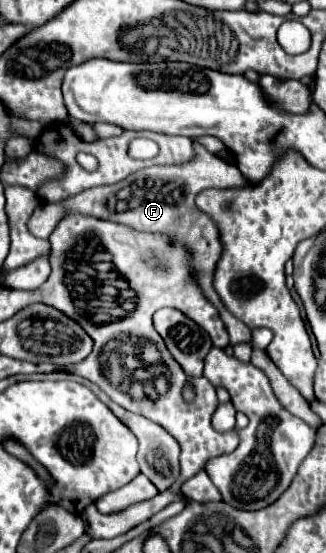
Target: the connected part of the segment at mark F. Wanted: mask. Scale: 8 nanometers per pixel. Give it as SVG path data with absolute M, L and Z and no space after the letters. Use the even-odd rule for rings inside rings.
M192 138L192 146L194 146L194 156L188 162L172 164L172 166L142 168L142 170L134 172L132 176L128 176L124 182L116 182L110 186L94 186L94 188L88 188L72 198L62 200L62 202L40 202L36 206L36 210L32 212L32 216L28 218L28 230L38 238L48 238L52 234L54 226L58 226L58 222L72 212L102 218L102 220L120 222L124 226L130 226L136 232L166 234L168 238L174 232L172 226L192 226L192 222L196 222L197 281L205 296L218 308L222 322L230 334L230 344L234 346L238 342L250 342L252 340L250 328L226 310L226 306L222 304L213 287L214 266L216 266L216 260L220 258L220 236L218 236L214 222L206 214L202 214L194 204L194 198L200 190L244 186L246 178L240 174L236 164L224 162L218 156L210 154L196 138Z

